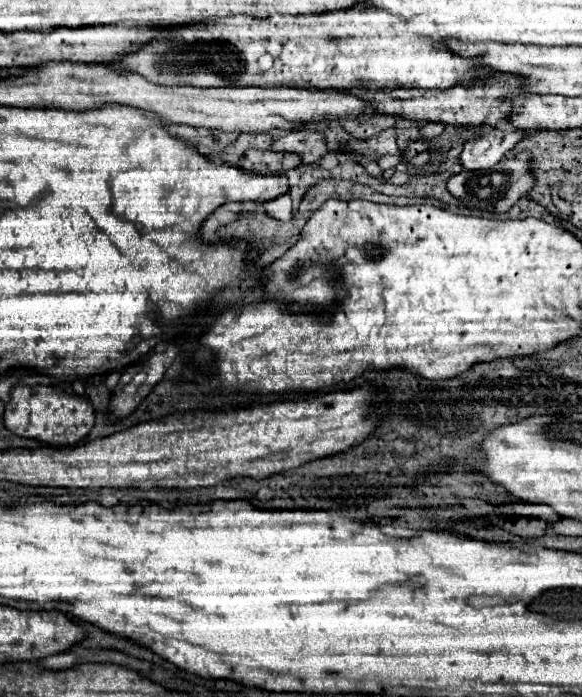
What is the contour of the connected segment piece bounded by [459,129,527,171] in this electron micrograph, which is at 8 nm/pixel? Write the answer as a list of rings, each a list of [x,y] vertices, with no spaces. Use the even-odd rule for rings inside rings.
[[[493,129],[491,133],[483,135],[481,139],[467,141],[463,145],[459,161],[465,171],[491,169],[505,157],[505,153],[509,153],[523,139],[523,135],[527,135],[527,131]]]

